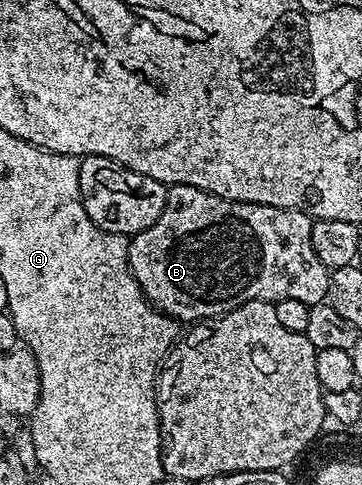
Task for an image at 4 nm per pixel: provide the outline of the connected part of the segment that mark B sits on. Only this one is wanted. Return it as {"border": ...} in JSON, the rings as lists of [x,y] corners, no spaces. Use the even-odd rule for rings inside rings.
{"border":[[[172,186],[166,191],[166,203],[164,212],[160,212],[160,220],[156,220],[156,224],[152,224],[152,228],[144,228],[144,232],[130,238],[130,251],[128,252],[130,270],[136,276],[144,296],[154,305],[154,308],[182,324],[193,324],[208,318],[219,318],[221,314],[235,310],[237,306],[245,302],[273,302],[275,304],[283,304],[282,302],[286,301],[303,302],[303,307],[309,308],[327,301],[331,274],[330,269],[324,264],[320,264],[320,256],[316,256],[316,248],[312,248],[314,224],[315,219],[292,208],[276,208],[251,202],[233,202],[227,198],[216,196],[212,192],[204,192],[200,188]]]}

